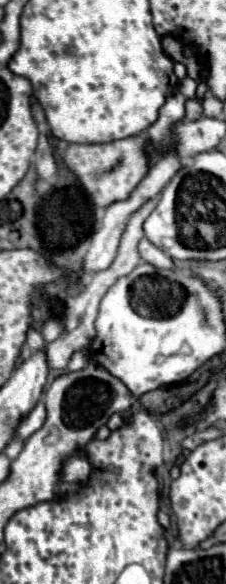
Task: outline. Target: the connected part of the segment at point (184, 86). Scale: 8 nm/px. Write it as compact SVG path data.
M185 77L179 83L179 90L184 96L189 98L196 98L196 90L198 86L198 81L193 80L189 77Z

